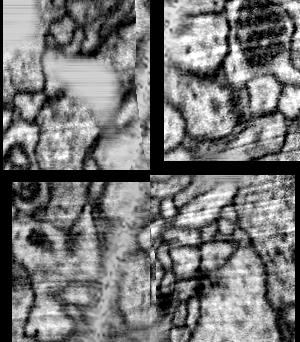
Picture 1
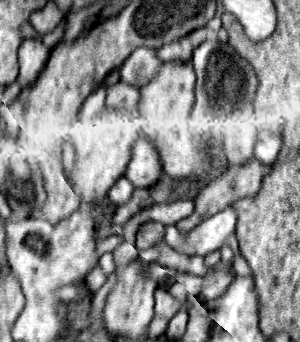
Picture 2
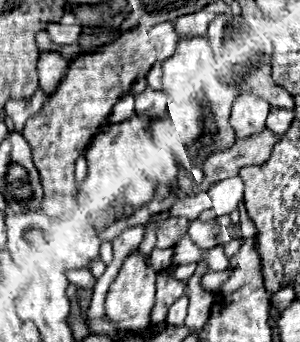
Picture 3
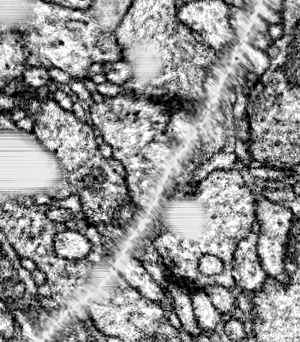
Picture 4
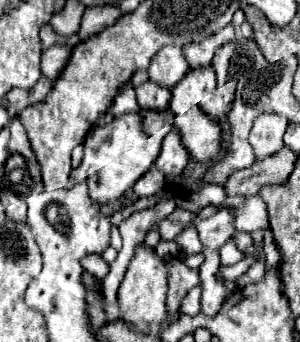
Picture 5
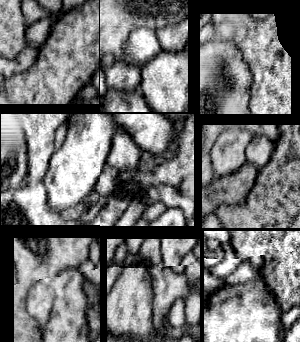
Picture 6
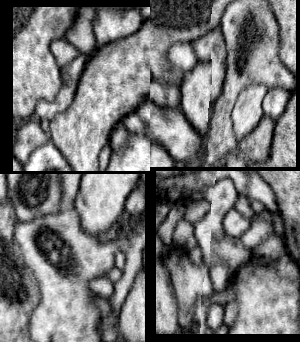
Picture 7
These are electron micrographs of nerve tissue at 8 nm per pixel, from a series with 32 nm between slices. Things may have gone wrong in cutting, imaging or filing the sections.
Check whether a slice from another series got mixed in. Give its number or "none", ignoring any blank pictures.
4

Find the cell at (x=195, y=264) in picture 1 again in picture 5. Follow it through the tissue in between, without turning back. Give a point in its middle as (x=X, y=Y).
(x=228, y=273)

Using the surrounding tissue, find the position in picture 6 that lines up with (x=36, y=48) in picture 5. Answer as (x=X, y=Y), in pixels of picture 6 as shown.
(x=19, y=22)

